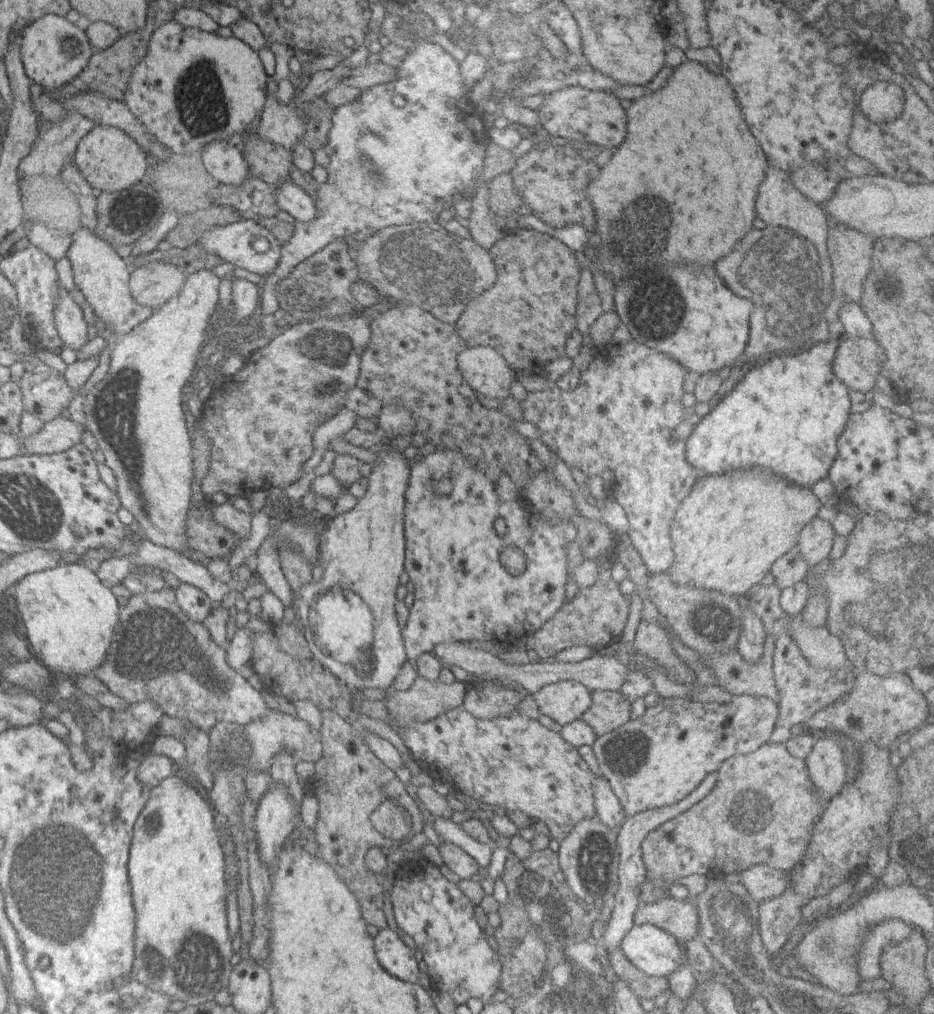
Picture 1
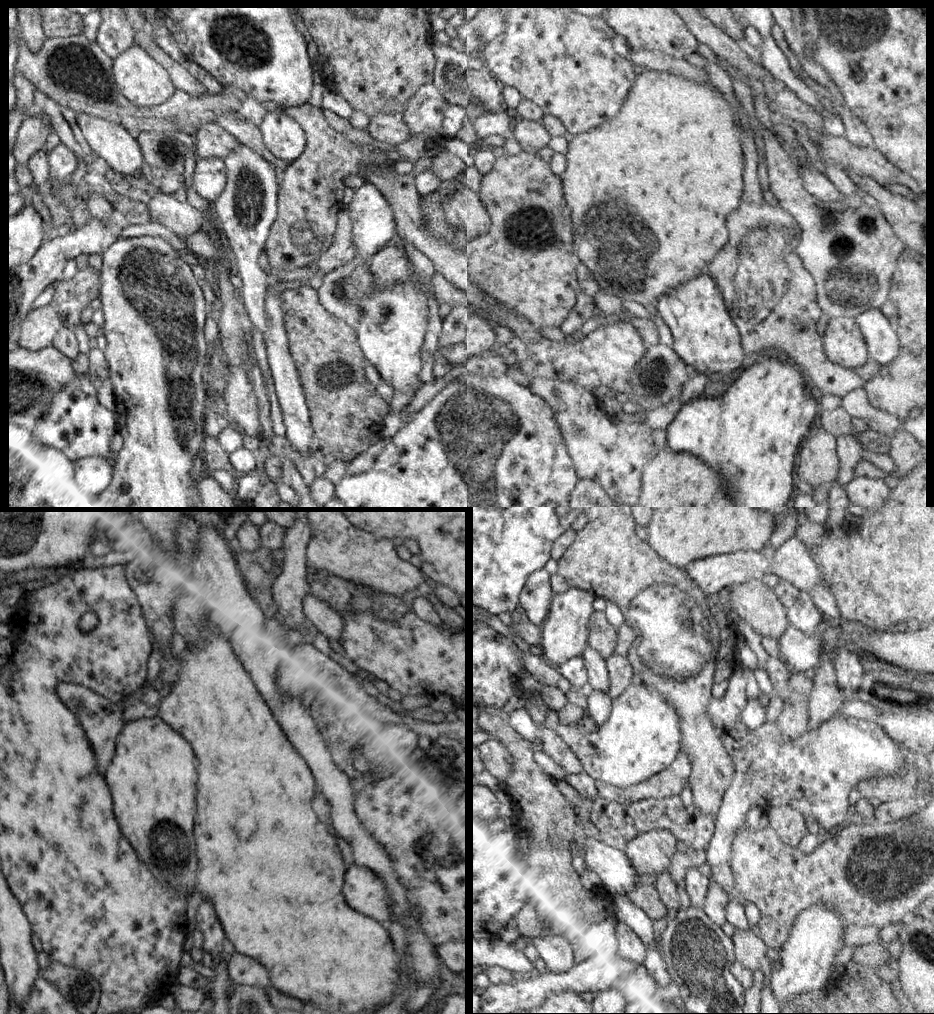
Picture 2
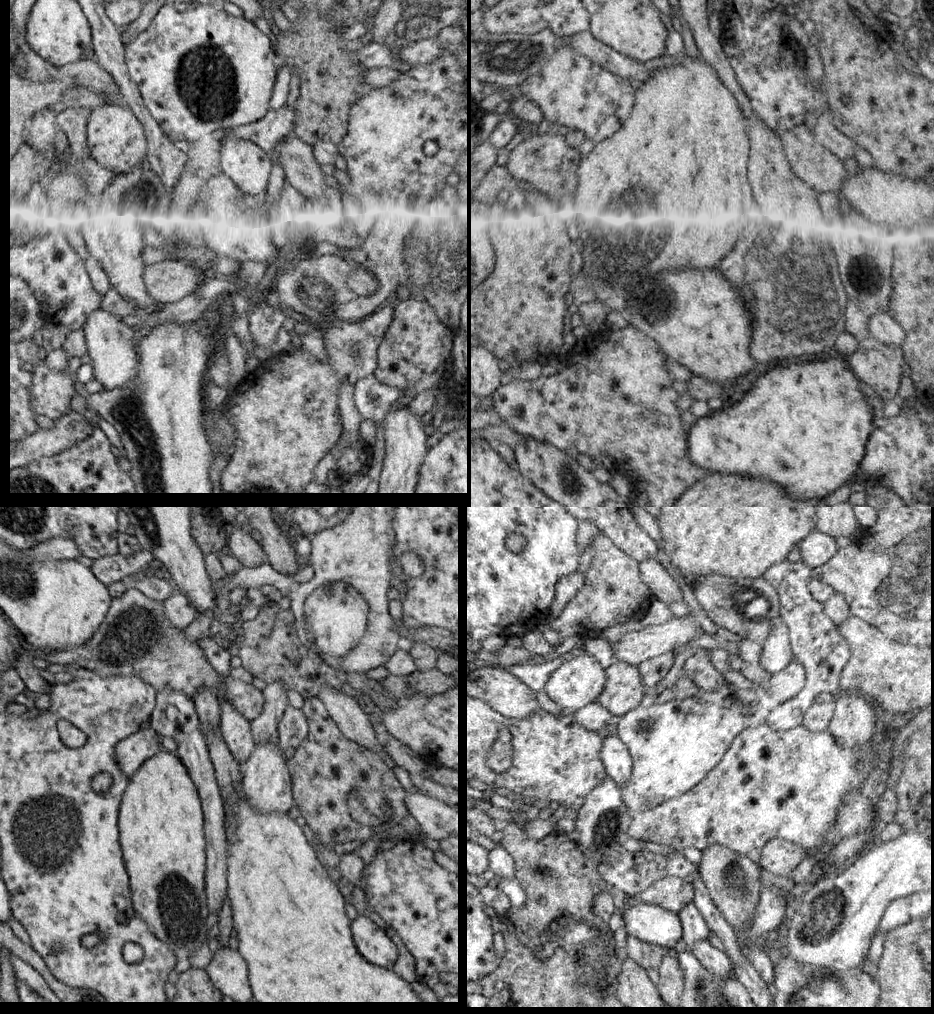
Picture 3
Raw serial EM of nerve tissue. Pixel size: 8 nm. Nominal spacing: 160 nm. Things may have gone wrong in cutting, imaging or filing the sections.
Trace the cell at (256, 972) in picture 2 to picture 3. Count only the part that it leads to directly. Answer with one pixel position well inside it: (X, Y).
(229, 972)

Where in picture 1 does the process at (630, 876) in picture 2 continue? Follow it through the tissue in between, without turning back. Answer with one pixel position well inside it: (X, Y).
(656, 953)

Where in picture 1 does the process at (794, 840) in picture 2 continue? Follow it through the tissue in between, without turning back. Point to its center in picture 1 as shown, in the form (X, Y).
(763, 884)

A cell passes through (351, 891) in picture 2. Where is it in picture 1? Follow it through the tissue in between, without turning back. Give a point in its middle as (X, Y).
(391, 952)

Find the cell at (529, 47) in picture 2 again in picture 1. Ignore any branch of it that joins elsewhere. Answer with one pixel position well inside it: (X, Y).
(578, 114)

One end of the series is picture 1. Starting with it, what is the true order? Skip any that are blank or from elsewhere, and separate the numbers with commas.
1, 3, 2

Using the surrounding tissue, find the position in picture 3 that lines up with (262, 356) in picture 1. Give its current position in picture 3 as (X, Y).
(283, 360)

